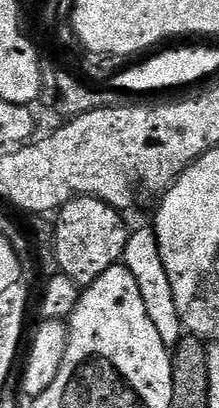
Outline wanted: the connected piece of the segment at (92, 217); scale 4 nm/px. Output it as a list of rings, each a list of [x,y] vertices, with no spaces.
[[[78,197],[71,198],[69,202],[60,207],[56,218],[56,262],[59,273],[62,273],[75,282],[77,287],[83,288],[94,284],[106,268],[117,265],[124,257],[124,249],[128,243],[130,226],[124,223],[125,215],[100,198]]]

